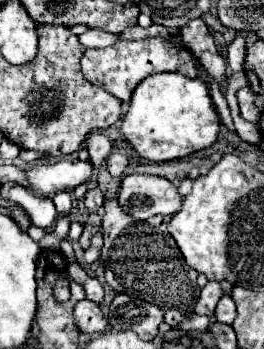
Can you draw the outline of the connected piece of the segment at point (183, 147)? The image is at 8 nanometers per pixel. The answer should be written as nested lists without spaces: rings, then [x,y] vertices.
[[[152,74],[132,92],[128,112],[122,118],[120,134],[128,144],[132,144],[138,156],[152,162],[164,162],[188,156],[214,144],[218,124],[218,114],[212,108],[208,88],[202,80],[190,80],[180,74]]]

